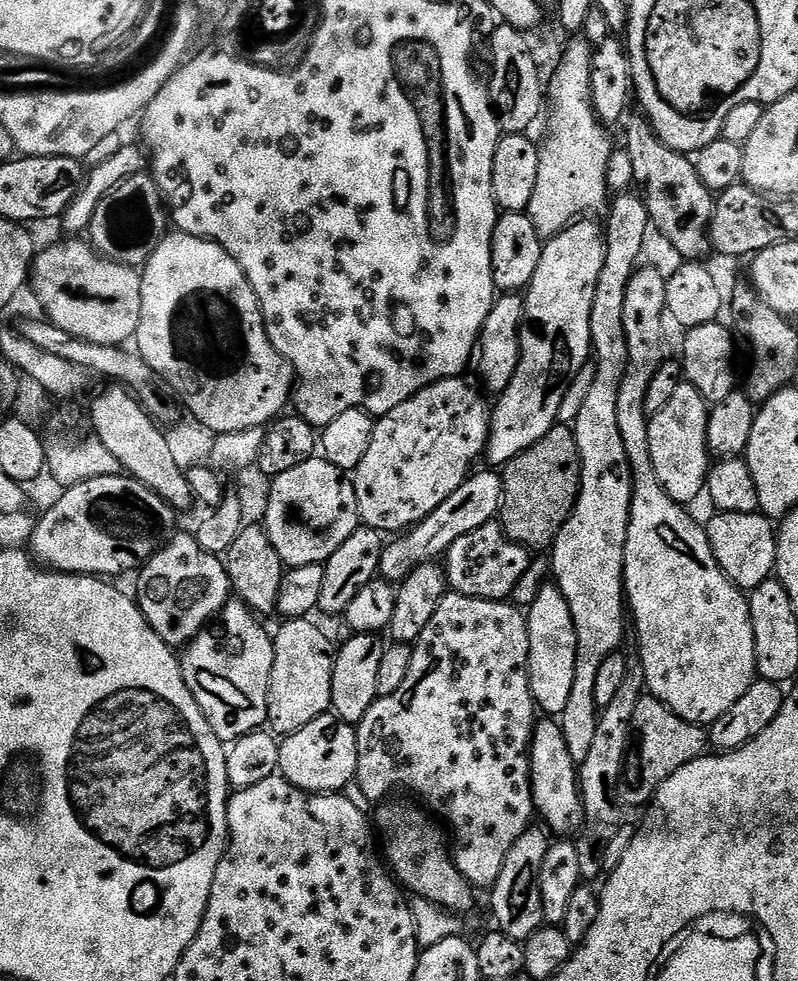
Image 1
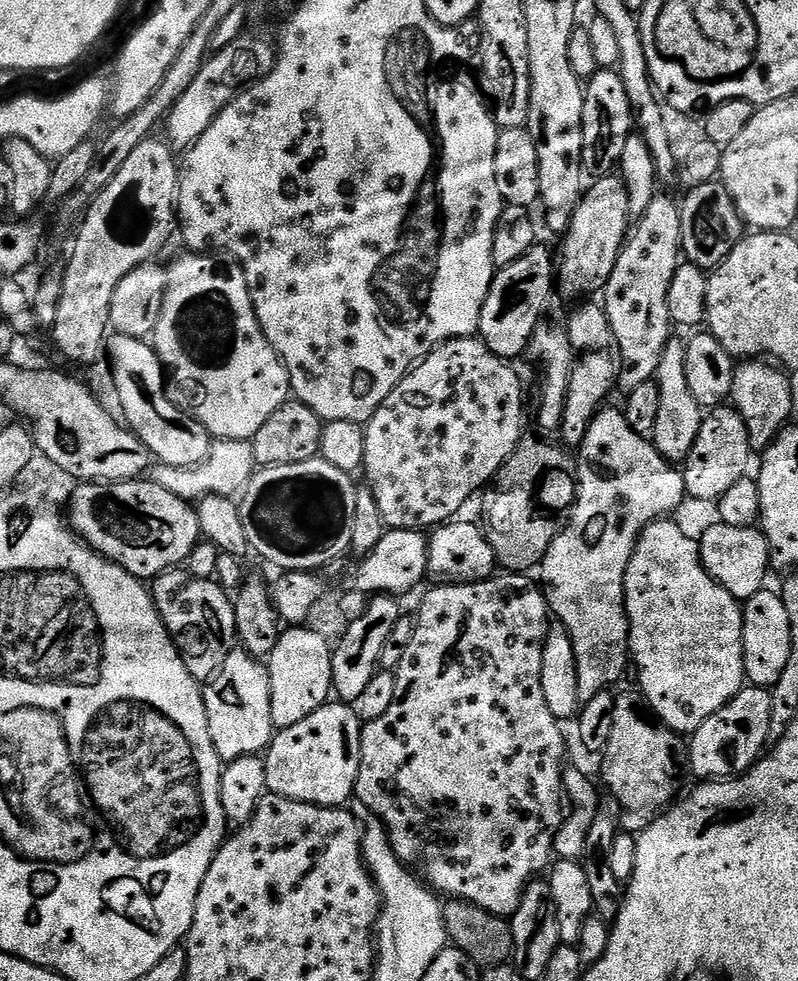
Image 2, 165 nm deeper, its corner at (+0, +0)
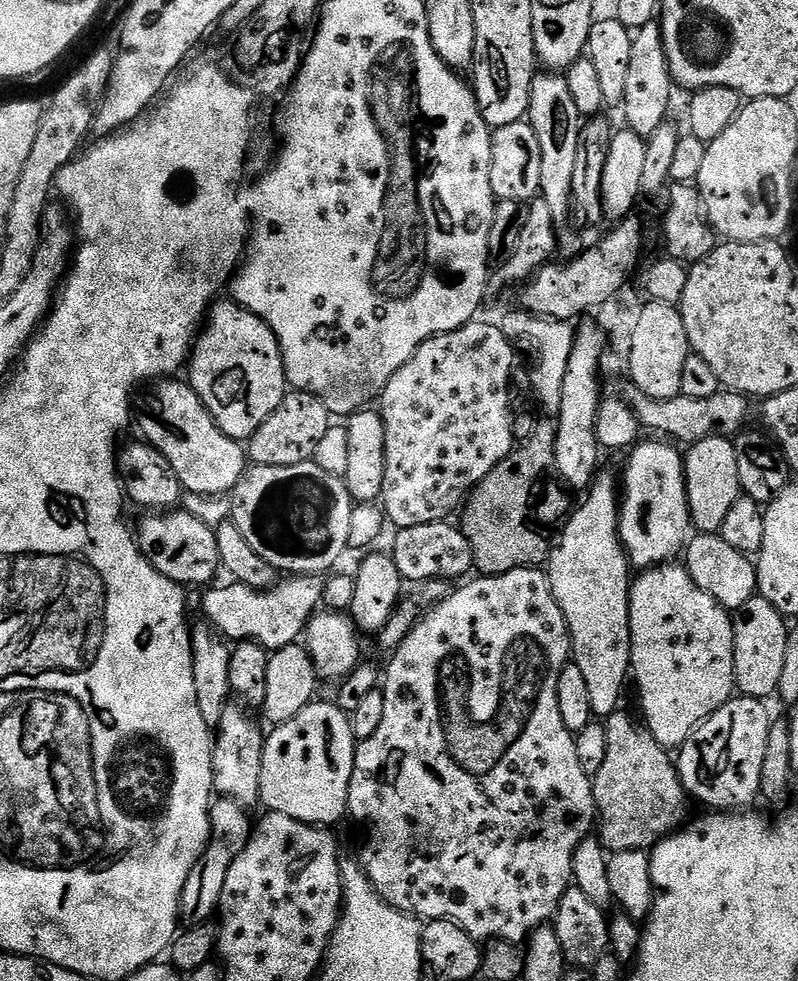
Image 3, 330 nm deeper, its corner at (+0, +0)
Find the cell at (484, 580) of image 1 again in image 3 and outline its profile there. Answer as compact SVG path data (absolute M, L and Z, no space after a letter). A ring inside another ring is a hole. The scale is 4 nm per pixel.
M439 520L430 522L426 526L410 526L399 529L395 533L397 536L392 540L390 555L394 566L398 566L398 574L401 580L411 582L411 580L443 580L445 582L459 581L467 577L473 571L472 547L465 538L463 531L456 528L452 522ZM465 575L465 576L464 576ZM459 576L464 576L460 577Z

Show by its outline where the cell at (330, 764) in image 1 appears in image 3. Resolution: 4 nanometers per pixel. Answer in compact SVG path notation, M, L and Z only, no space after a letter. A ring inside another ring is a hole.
M334 702L307 704L290 722L275 725L267 733L262 754L260 804L268 812L286 814L303 824L333 826L348 816L348 787L354 774L354 758L358 741L352 733L349 713L343 712Z

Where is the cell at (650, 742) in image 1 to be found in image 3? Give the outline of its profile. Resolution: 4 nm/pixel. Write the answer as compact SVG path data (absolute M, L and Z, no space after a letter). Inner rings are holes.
M617 710L607 717L606 756L602 766L592 776L592 789L594 790L594 802L598 817L598 839L604 848L612 854L626 850L651 850L664 837L672 835L689 819L690 797L684 790L684 783L680 781L677 761L673 757L672 760L668 757L671 756L669 749L661 746L653 738L651 730L639 719L636 720L631 720L624 710Z

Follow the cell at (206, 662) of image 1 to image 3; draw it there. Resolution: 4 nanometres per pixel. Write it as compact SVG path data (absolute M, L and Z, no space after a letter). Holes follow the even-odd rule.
M230 706L222 714L220 727L214 732L212 750L212 786L221 797L236 800L252 810L260 804L260 779L262 778L262 754L265 733L256 729L256 724L247 716L247 711Z

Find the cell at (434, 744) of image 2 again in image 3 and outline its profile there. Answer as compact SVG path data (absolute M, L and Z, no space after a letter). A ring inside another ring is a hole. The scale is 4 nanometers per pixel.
M533 566L531 568L515 568L506 574L498 574L497 576L477 575L475 579L469 579L467 582L464 582L469 582L469 584L461 583L459 585L461 588L457 592L456 589L449 591L443 600L433 603L431 605L432 609L425 616L423 613L417 619L416 623L408 631L408 637L391 653L392 661L389 662L388 668L386 664L386 671L382 676L382 691L386 698L386 706L382 713L382 723L378 726L378 730L374 730L374 734L370 734L370 738L359 741L356 746L354 774L350 778L350 786L348 787L348 816L350 820L353 820L360 827L360 832L364 835L364 845L361 846L360 853L358 853L360 867L364 869L366 878L372 883L373 890L386 903L394 906L400 912L405 912L407 916L415 916L424 922L438 919L454 922L477 942L505 940L507 944L520 946L527 941L528 937L537 928L545 927L555 917L558 910L558 902L562 902L562 894L566 894L566 890L573 883L572 863L574 862L575 850L578 849L579 844L584 839L590 836L598 817L596 815L596 803L594 802L594 790L592 789L592 776L578 762L576 736L566 726L566 722L562 722L562 710L558 710L558 678L562 678L562 670L570 662L572 635L568 632L566 618L554 598L547 575L539 567Z

